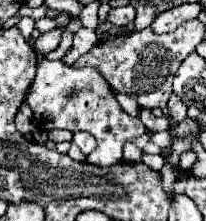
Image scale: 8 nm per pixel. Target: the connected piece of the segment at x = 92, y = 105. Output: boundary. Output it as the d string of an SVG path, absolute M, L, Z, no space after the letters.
M41 61L37 65L37 75L27 91L29 107L33 109L35 123L39 129L67 129L71 133L87 131L97 139L97 149L89 155L89 163L97 167L111 167L121 163L123 145L147 133L141 119L127 115L117 99L113 97L111 87L101 79L99 71L93 67L73 69L63 61Z

